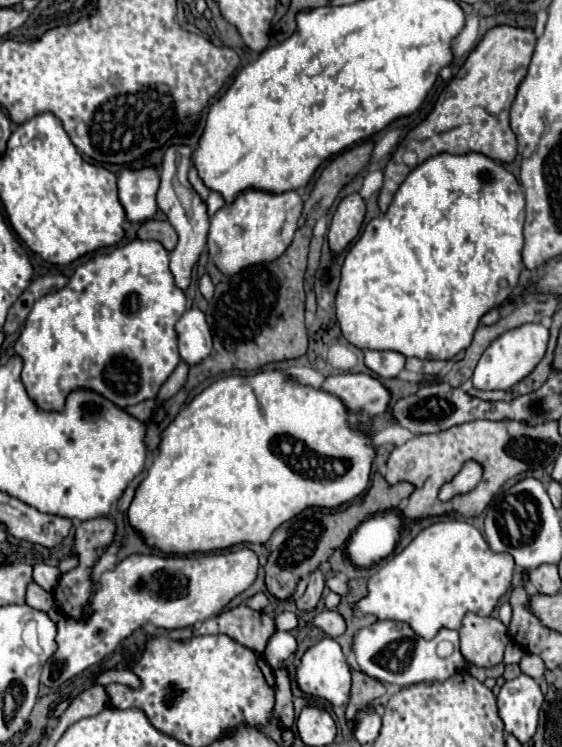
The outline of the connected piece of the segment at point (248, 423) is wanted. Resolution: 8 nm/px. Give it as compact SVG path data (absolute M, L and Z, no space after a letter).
M268 369L268 371L260 371L256 375L248 375L248 377L242 377L242 375L222 377L220 381L206 387L200 395L196 395L174 417L174 421L162 431L158 455L152 459L142 483L136 487L134 499L126 511L128 523L146 541L146 545L160 549L162 553L188 555L188 553L210 553L216 549L228 549L232 545L242 545L242 543L264 545L282 523L294 519L296 515L300 515L300 511L304 511L308 507L334 509L334 507L340 507L342 503L348 503L364 493L364 489L368 487L368 481L370 481L370 469L372 469L372 461L376 457L376 445L374 445L370 433L358 429L358 427L352 427L348 423L348 419L350 419L350 411L348 411L348 407L344 407L344 403L340 403L340 399L336 399L336 395L314 389L310 385L302 385L282 369Z

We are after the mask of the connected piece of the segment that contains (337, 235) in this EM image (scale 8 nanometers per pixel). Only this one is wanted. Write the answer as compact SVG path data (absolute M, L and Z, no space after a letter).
M358 193L348 195L340 201L328 233L330 251L334 255L340 255L356 239L364 221L364 213L366 213L366 205Z

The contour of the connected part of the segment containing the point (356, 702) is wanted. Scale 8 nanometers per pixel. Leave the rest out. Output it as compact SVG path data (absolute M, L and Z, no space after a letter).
M352 669L352 697L346 709L346 719L352 721L352 717L360 707L366 707L370 701L382 697L384 693L386 693L384 683L380 683L378 679L372 679L370 675L364 675L362 671Z

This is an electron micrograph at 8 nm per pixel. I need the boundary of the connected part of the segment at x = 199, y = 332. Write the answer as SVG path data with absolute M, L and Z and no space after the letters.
M198 307L188 309L176 323L180 357L188 365L196 365L212 351L212 335L204 313Z

